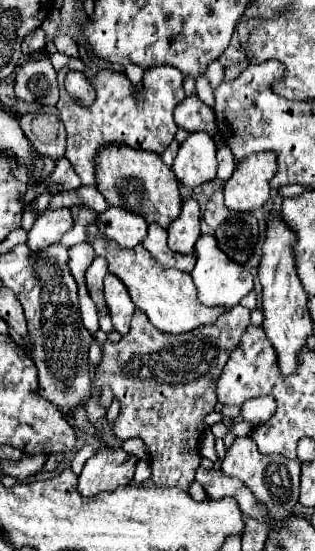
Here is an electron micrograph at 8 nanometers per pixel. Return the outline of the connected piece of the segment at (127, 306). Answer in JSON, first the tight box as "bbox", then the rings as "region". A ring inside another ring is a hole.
{"bbox":[105,274,135,336],"region":[[[113,274],[105,276],[105,302],[107,302],[115,330],[121,336],[125,336],[129,332],[129,324],[131,324],[135,306],[123,288],[123,282]]]}

